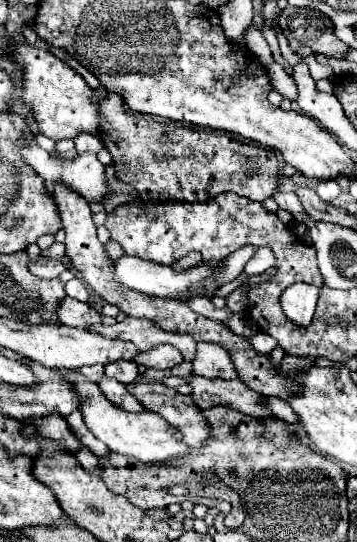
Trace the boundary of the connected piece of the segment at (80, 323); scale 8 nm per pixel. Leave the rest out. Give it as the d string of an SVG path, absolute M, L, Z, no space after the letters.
M65 297L61 301L57 315L59 315L59 319L61 319L63 325L77 327L77 329L89 329L91 325L103 323L101 313L93 305L81 303L81 301L69 299L69 297Z

